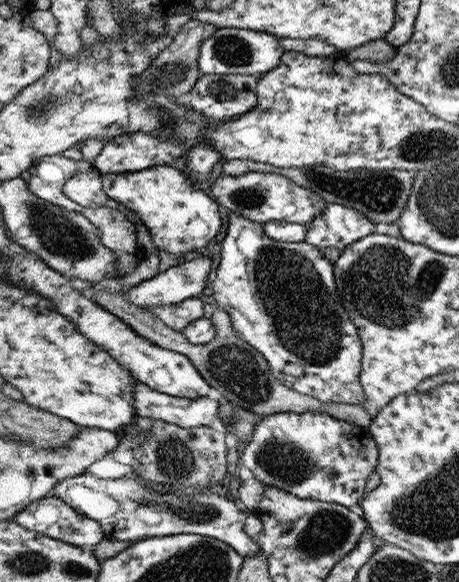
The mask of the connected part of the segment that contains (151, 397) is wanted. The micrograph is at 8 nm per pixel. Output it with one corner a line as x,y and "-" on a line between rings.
141,381
135,386
135,408
139,417
159,419
187,429
209,426
219,416
219,403
211,397
193,400
171,396

